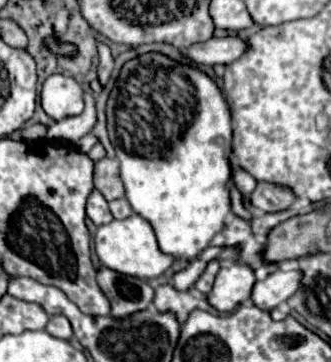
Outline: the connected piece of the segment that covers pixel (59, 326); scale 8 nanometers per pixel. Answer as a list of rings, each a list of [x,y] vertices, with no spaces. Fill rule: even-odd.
[[[53,315],[51,321],[47,323],[45,331],[51,333],[53,337],[57,337],[57,339],[71,339],[73,337],[71,323],[69,323],[69,319],[65,315]]]

